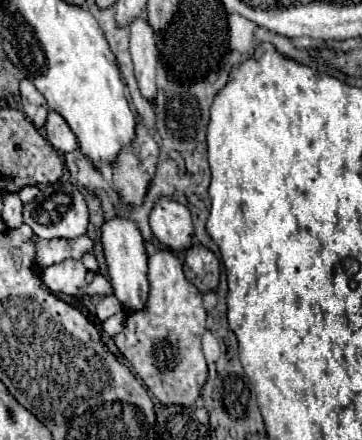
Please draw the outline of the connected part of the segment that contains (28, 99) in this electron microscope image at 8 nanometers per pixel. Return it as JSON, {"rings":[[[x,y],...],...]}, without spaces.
{"rings":[[[27,78],[21,80],[21,104],[23,104],[23,112],[27,114],[27,118],[37,126],[41,128],[45,124],[45,118],[47,118],[47,100],[45,96],[35,88],[35,84]]]}

